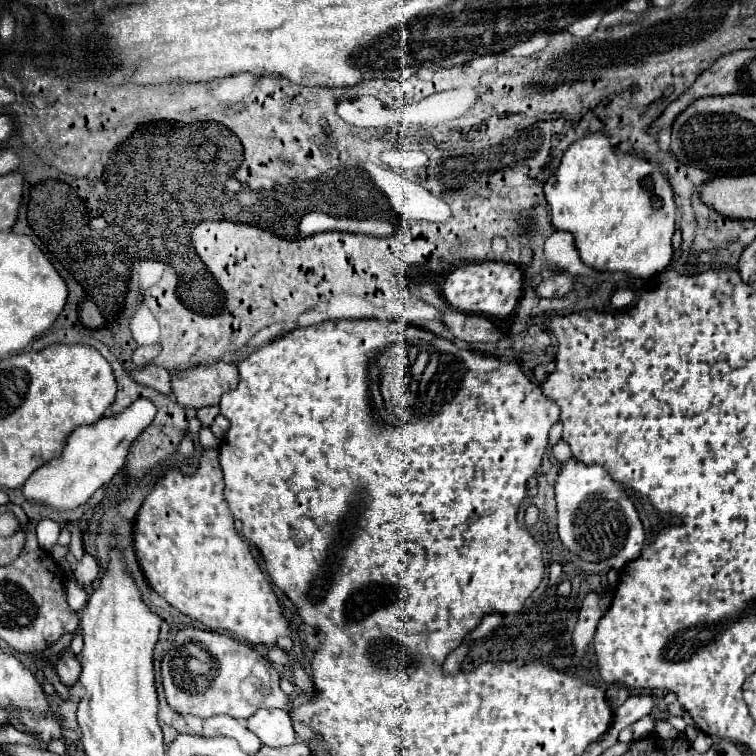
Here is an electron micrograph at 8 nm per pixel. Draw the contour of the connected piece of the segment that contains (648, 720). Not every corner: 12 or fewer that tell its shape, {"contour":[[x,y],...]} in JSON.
{"contour":[[646,716],[632,726],[634,740],[654,728],[654,718]]}

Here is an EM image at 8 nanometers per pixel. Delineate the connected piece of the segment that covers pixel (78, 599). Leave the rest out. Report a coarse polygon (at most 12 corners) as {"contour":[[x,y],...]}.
{"contour":[[66,578],[68,604],[74,612],[80,612],[88,594],[84,588]]}

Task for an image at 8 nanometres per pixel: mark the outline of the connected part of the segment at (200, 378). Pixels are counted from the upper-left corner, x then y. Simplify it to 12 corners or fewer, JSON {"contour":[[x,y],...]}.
{"contour":[[234,364],[172,372],[172,396],[188,408],[216,406],[238,384]]}

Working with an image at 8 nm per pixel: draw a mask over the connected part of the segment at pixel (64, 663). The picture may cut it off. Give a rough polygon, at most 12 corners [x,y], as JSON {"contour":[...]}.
{"contour":[[62,650],[56,672],[66,686],[80,676],[80,662],[70,650]]}

